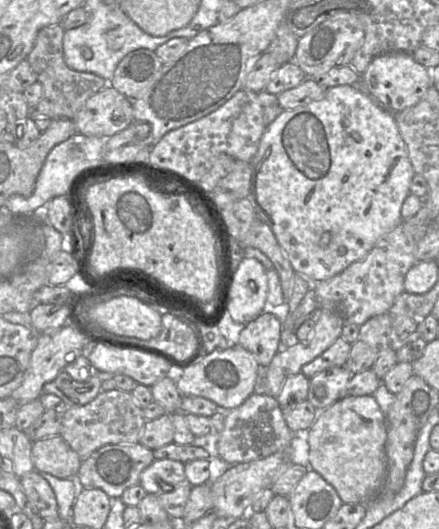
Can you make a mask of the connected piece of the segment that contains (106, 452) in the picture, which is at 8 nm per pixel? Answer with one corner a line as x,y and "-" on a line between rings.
140,443
105,445
82,459
77,478
83,488
99,488
111,499
120,498
125,489
139,483
141,472
154,460
153,450

